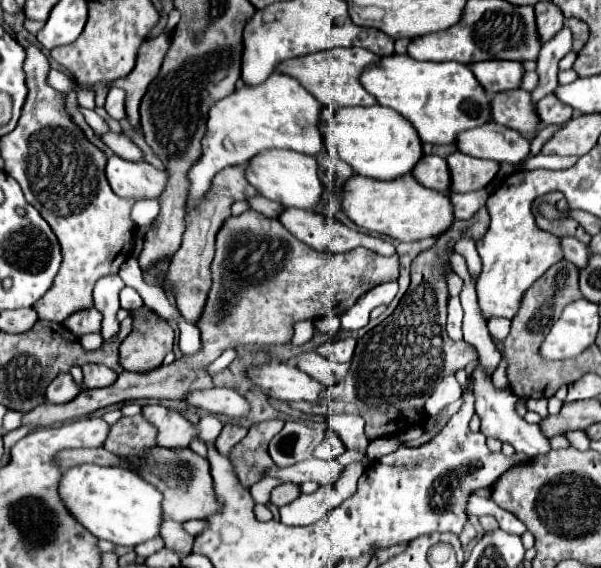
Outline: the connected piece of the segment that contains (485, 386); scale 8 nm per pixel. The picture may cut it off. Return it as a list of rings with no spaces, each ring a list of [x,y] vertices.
[[[476,366],[474,370],[474,378],[476,378],[476,414],[480,416],[482,420],[482,426],[480,426],[480,432],[488,438],[496,438],[500,442],[508,442],[516,448],[516,452],[524,452],[526,456],[540,456],[540,454],[548,454],[550,452],[550,444],[548,444],[548,438],[540,432],[540,428],[536,424],[528,424],[524,418],[520,418],[514,410],[514,404],[516,404],[516,396],[512,394],[510,388],[506,390],[496,390],[492,386],[492,380],[480,372],[480,368]]]

